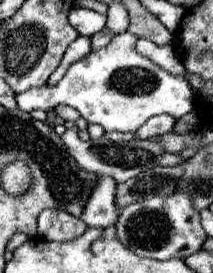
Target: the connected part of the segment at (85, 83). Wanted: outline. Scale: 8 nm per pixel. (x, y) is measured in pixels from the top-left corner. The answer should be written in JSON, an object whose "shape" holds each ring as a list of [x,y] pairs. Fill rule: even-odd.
{"shape":[[[130,32],[114,36],[106,48],[94,50],[86,58],[74,62],[56,86],[44,84],[16,94],[18,108],[32,112],[36,108],[52,110],[58,104],[66,104],[78,110],[88,124],[100,124],[106,132],[136,132],[152,116],[170,114],[178,120],[192,112],[194,94],[186,78],[170,76],[151,60],[134,52],[137,40],[137,36]],[[98,66],[104,66],[104,70]]]}

